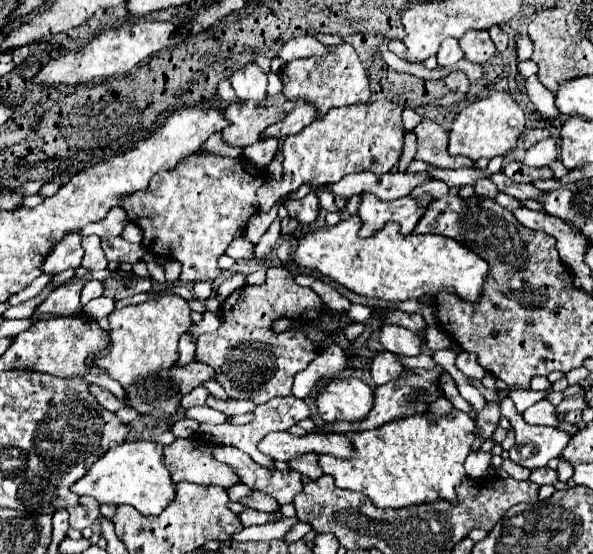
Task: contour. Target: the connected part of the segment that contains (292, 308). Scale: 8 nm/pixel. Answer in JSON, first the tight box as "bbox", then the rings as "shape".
{"bbox":[195,267,323,405],"shape":[[[271,267],[263,285],[243,285],[223,301],[221,327],[197,339],[195,359],[215,369],[215,381],[223,385],[231,399],[249,399],[261,405],[273,397],[287,397],[293,377],[317,357],[319,349],[297,329],[273,333],[271,323],[285,315],[301,315],[305,309],[323,311],[317,293],[297,285],[285,267]]]}

